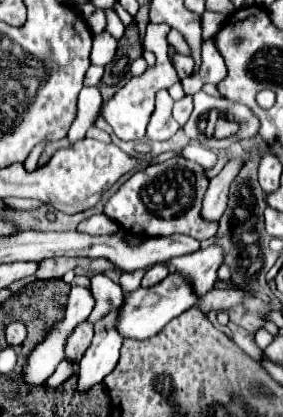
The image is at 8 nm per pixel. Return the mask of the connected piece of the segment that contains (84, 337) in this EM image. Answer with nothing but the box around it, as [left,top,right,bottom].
[65,322,93,362]

